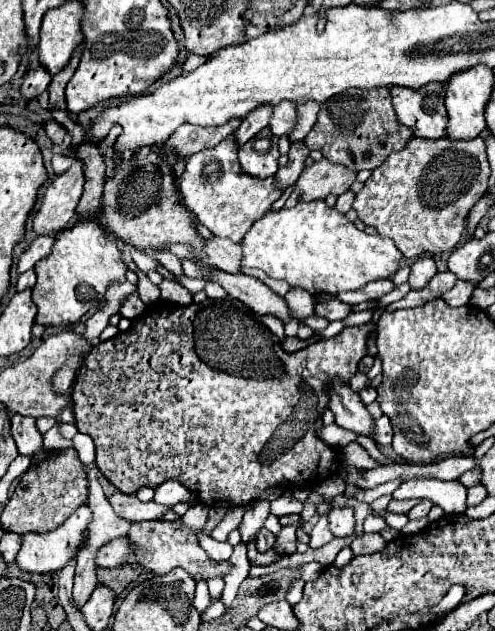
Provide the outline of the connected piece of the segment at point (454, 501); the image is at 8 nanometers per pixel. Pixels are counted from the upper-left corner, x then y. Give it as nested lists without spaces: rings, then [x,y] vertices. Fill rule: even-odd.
[[[418,477],[404,481],[394,493],[392,499],[430,499],[434,505],[440,505],[444,513],[458,515],[466,511],[466,487],[458,481],[438,481],[434,477]]]

